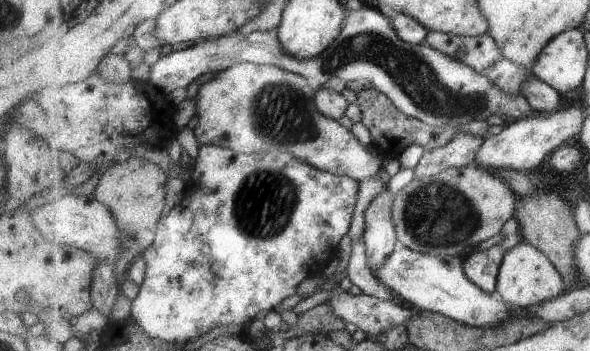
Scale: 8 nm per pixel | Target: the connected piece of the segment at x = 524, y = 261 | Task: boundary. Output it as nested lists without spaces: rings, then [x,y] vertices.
[[[524,242],[507,252],[500,270],[497,290],[506,302],[528,309],[536,304],[543,304],[546,300],[557,298],[565,293],[566,289],[568,289],[568,284],[564,276],[560,274],[560,270],[556,268],[551,258],[546,256],[540,248]]]

